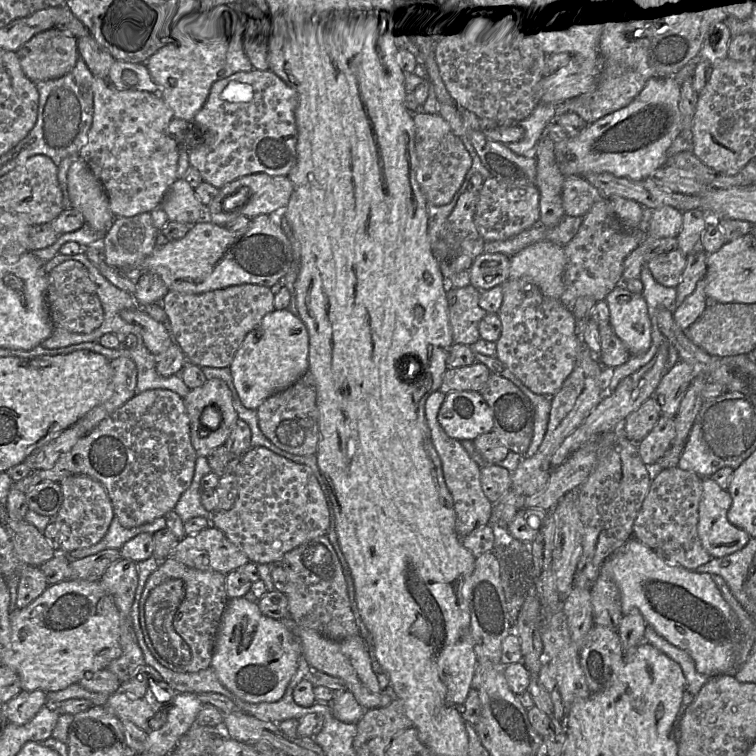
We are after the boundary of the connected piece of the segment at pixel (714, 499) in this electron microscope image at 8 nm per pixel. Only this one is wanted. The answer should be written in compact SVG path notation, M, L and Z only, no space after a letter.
M711 477L703 478L699 504L698 537L712 558L721 558L744 548L751 536L728 520L732 497Z

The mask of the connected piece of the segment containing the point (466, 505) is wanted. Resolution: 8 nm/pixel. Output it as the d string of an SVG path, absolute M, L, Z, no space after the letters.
M440 390L433 392L425 404L425 417L430 429L434 448L441 460L442 472L445 483L453 497L456 514L455 528L461 539L474 531L476 528L488 524L492 513L492 503L485 496L481 481L481 467L469 456L460 441L449 437L438 421L438 413L446 394Z

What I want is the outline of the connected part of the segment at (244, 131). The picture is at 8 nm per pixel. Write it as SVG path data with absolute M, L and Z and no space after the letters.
M254 67L251 71L239 71L226 78L220 79L213 83L208 98L202 108L195 114L192 124L195 131L191 135L191 144L188 147L189 163L198 170L203 181L220 189L230 182L246 175L255 173L265 173L271 176L287 176L296 163L297 152L297 126L295 120L295 109L298 104L296 92L289 87L281 78L279 78L268 67Z

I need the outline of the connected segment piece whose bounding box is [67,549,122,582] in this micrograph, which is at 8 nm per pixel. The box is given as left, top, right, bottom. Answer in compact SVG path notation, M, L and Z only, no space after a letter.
M107 549L70 563L70 574L67 580L99 581L105 570L115 561L120 560L118 549Z

